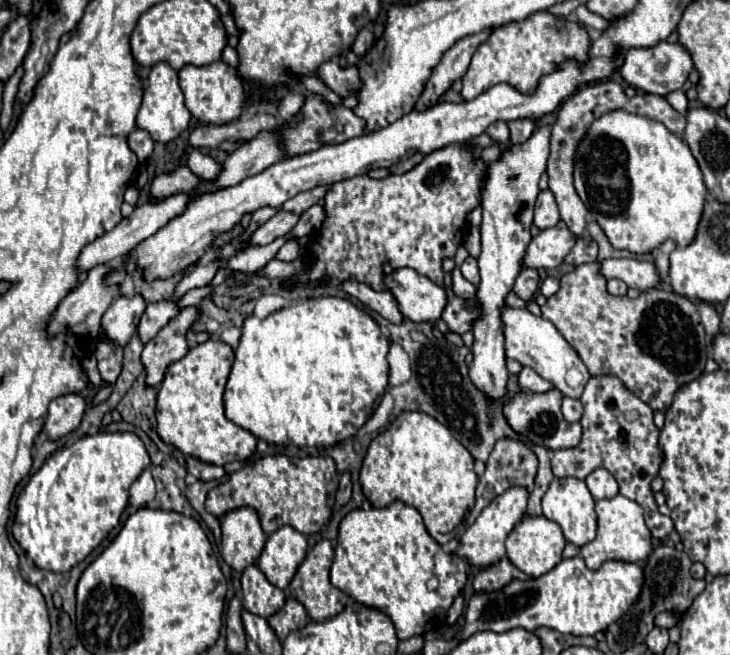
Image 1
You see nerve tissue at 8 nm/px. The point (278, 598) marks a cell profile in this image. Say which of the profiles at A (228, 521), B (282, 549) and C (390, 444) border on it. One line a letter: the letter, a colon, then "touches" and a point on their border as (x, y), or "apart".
A: touches (248, 567)
B: touches (268, 579)
C: apart

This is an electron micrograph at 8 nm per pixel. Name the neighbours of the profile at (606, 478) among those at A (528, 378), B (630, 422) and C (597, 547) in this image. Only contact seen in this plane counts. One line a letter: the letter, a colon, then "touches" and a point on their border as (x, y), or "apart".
A: apart
B: touches (608, 472)
C: touches (607, 498)

